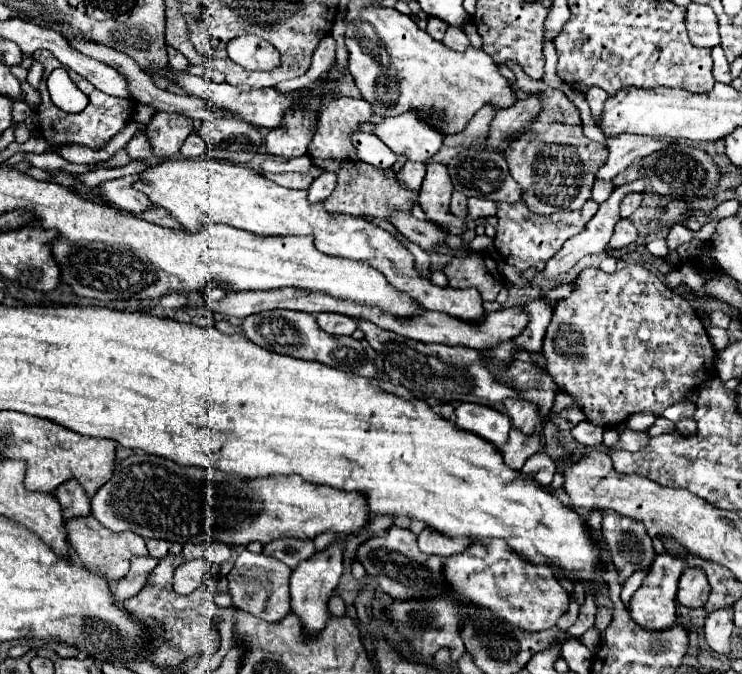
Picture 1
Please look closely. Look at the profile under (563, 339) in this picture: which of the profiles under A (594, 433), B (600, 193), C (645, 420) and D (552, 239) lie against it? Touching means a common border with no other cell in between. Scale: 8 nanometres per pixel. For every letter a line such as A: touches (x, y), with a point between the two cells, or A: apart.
A: touches (594, 424)
B: apart
C: touches (641, 411)
D: apart

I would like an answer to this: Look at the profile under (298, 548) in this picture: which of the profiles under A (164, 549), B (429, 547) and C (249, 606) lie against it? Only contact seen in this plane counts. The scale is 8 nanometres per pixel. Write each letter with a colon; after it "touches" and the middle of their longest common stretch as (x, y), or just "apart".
A: apart
B: apart
C: touches (278, 560)

